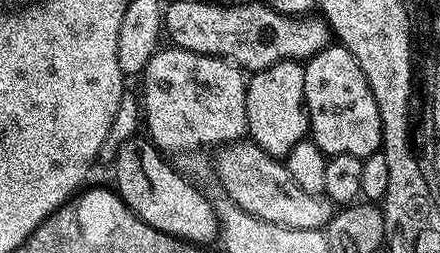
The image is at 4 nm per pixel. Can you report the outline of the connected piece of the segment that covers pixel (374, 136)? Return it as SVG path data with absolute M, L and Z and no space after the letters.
M340 45L324 47L322 51L307 60L304 69L305 109L309 112L309 135L314 145L326 156L351 153L360 159L382 150L379 105L375 105L375 97L371 97L371 85L367 85L367 77L363 77L363 69L359 69L359 61L351 57L349 50Z

